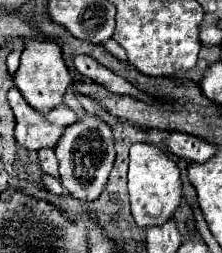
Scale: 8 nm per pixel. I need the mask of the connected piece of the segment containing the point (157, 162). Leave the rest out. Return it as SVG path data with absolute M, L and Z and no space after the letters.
M133 144L129 150L129 200L131 214L141 228L165 224L181 202L181 180L177 164L157 146L151 144Z

